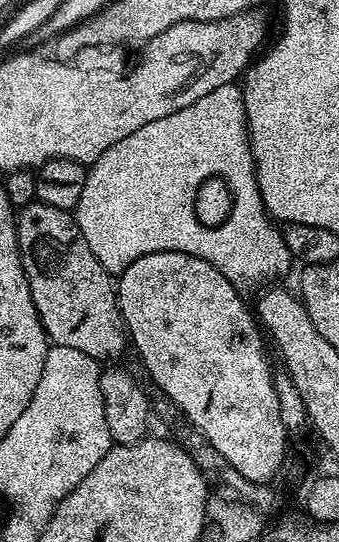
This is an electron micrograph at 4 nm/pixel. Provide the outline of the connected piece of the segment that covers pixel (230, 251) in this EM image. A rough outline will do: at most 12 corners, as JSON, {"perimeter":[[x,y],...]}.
{"perimeter":[[244,99],[112,143],[72,212],[112,275],[156,251],[233,285],[292,266]]}

